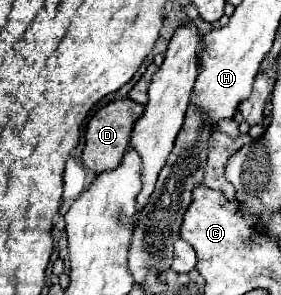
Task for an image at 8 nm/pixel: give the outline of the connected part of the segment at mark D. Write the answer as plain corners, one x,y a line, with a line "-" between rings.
119,99
119,101
111,101
105,107
101,107
87,123
85,129
85,149
83,149
83,165
89,167
95,173
107,171
107,169
115,169
125,153
125,149
129,147
129,137
133,131
135,121
141,117
143,113
143,105
131,101
131,99

